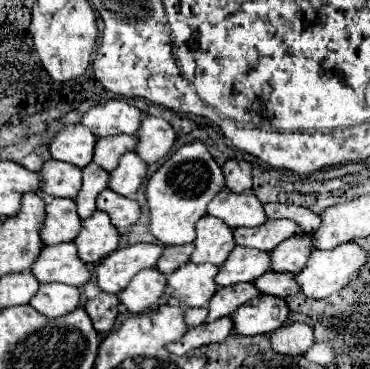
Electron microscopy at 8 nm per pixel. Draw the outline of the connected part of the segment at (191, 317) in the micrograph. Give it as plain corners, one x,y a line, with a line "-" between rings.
186,309
186,323
188,323
188,327
202,325
206,315
208,315
208,309

